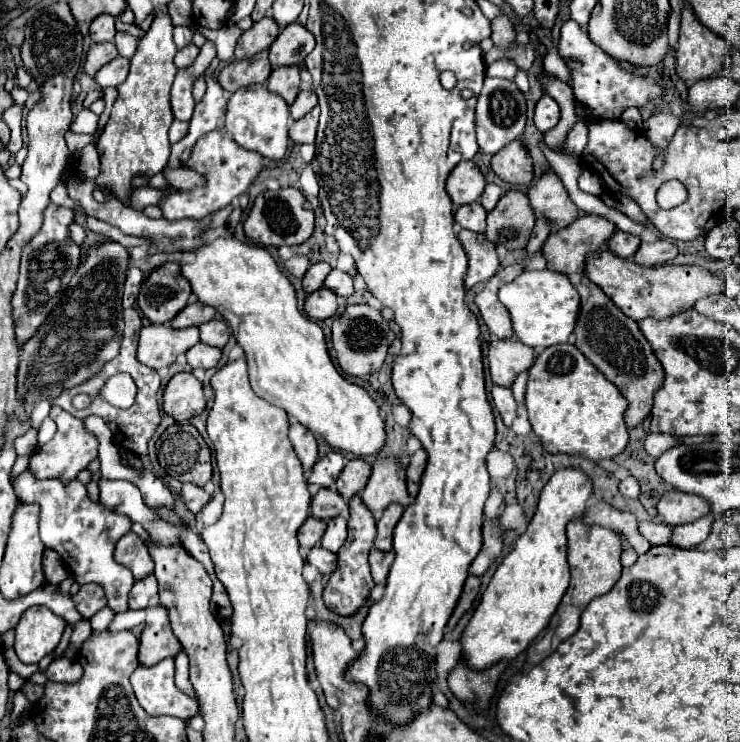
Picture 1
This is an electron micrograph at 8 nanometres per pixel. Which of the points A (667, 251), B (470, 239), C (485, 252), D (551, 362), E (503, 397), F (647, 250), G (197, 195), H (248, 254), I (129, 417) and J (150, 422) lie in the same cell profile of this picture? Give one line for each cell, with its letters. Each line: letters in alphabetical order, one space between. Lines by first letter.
A F
B C
D
E
G
H
I J

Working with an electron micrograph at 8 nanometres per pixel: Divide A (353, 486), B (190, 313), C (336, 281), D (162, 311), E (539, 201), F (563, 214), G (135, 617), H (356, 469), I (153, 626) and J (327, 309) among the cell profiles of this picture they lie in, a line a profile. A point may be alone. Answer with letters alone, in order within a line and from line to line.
A H
B
C
D
E F
G
I
J

